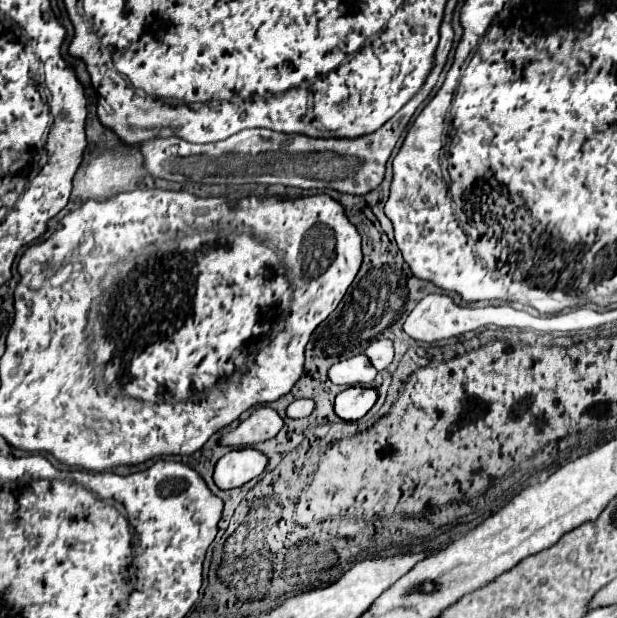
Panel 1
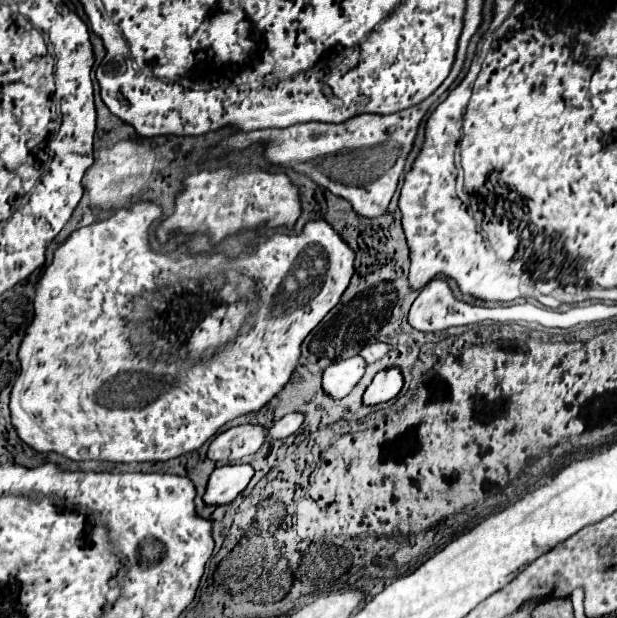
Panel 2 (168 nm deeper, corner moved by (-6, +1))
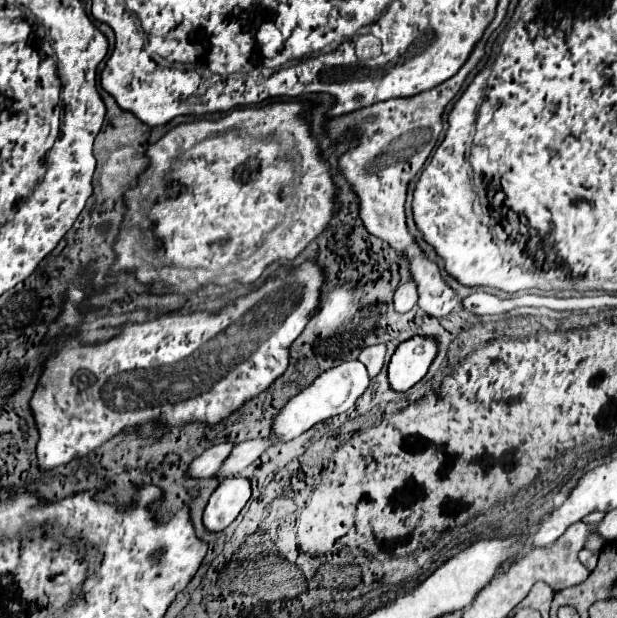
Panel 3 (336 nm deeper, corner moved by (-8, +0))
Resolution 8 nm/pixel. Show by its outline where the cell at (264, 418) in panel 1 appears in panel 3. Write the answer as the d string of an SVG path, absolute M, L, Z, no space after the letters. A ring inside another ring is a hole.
M220 443L220 445L214 445L214 447L206 449L200 457L196 457L188 465L188 477L190 479L212 477L220 469L220 465L224 463L224 459L230 455L232 447L234 447L232 443Z

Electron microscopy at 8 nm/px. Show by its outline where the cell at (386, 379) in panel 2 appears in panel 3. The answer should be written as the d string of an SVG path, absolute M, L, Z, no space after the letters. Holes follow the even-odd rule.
M414 335L398 345L388 365L388 381L394 391L408 391L418 383L430 369L438 353L438 343L434 337Z

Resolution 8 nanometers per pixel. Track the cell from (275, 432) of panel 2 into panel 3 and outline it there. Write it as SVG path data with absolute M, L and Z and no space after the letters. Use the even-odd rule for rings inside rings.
M268 437L268 439L256 439L256 441L246 441L246 443L240 443L238 447L234 447L230 451L230 457L226 457L226 461L222 463L222 467L218 469L218 481L226 479L226 477L234 477L238 475L242 469L246 469L252 461L256 461L264 449L268 449L270 445L274 445L274 437Z

